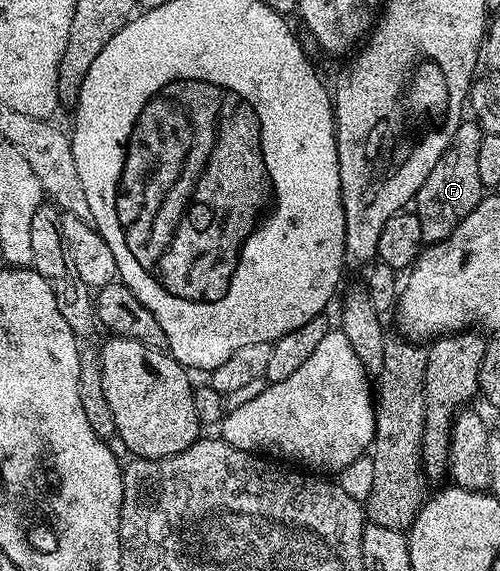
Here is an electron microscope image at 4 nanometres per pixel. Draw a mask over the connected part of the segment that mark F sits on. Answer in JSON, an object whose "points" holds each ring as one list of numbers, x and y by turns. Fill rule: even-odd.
{"points":[[464,119,460,122,444,155,440,155,440,163,432,167,428,179,424,179,418,196,414,198,412,209,420,219,420,235,426,245,448,239,458,224,482,202,484,187,480,183,479,156,483,136,484,130,477,121]]}

